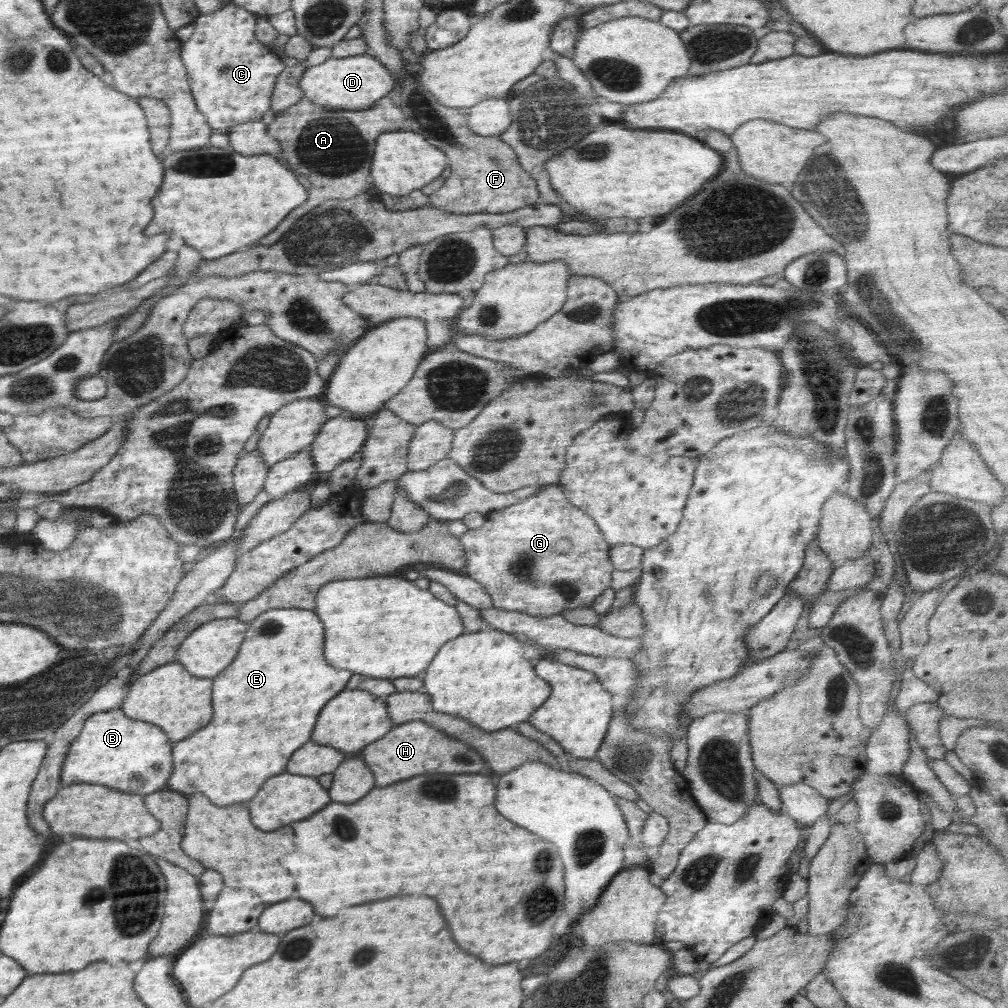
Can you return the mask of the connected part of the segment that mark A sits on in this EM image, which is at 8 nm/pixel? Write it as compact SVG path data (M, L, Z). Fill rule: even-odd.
M388 96L381 98L366 110L320 108L306 98L283 110L268 124L268 135L276 138L281 145L280 161L300 176L305 176L312 187L308 199L282 219L278 228L257 241L255 246L270 246L284 236L292 224L303 214L328 200L348 200L363 196L372 187L370 176L375 141L382 133L396 132L407 128L404 112Z

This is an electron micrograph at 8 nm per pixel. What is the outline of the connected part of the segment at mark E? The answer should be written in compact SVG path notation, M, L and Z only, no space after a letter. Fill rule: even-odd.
M278 608L272 609L259 615L255 620L248 623L248 630L244 642L242 642L238 654L234 657L231 664L220 674L213 678L212 686L212 708L213 716L210 722L200 728L190 737L173 745L172 760L174 761L174 772L168 778L165 788L170 788L172 791L182 793L189 796L194 793L202 793L206 798L210 799L212 804L218 806L230 806L236 802L246 802L250 798L256 796L256 792L260 790L260 786L270 778L276 776L280 772L284 772L290 756L294 750L298 750L302 744L306 744L310 740L312 728L316 724L316 716L320 714L320 710L324 708L324 704L328 700L332 700L339 692L346 689L346 684L353 674L348 670L336 670L332 668L326 660L324 660L324 643L325 643L325 628L320 621L320 618L313 612L313 609L298 609L291 608Z

